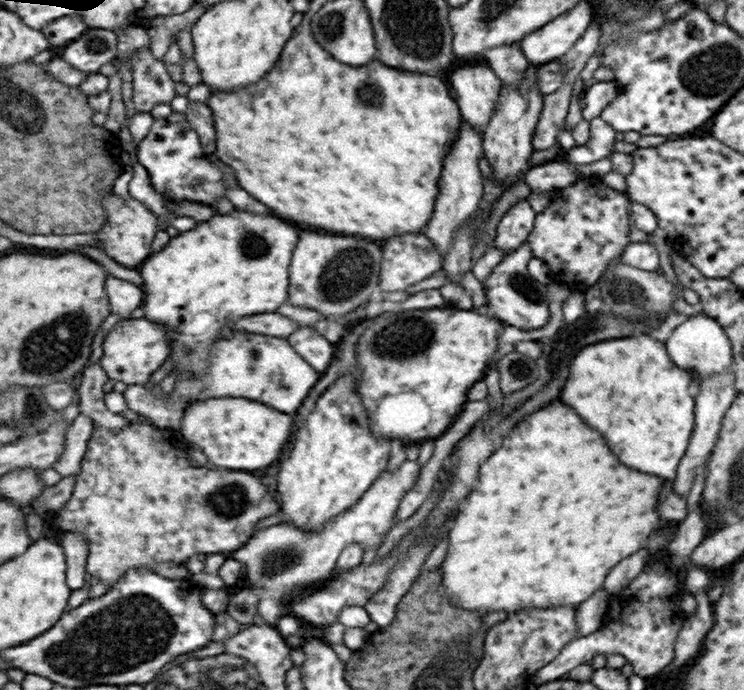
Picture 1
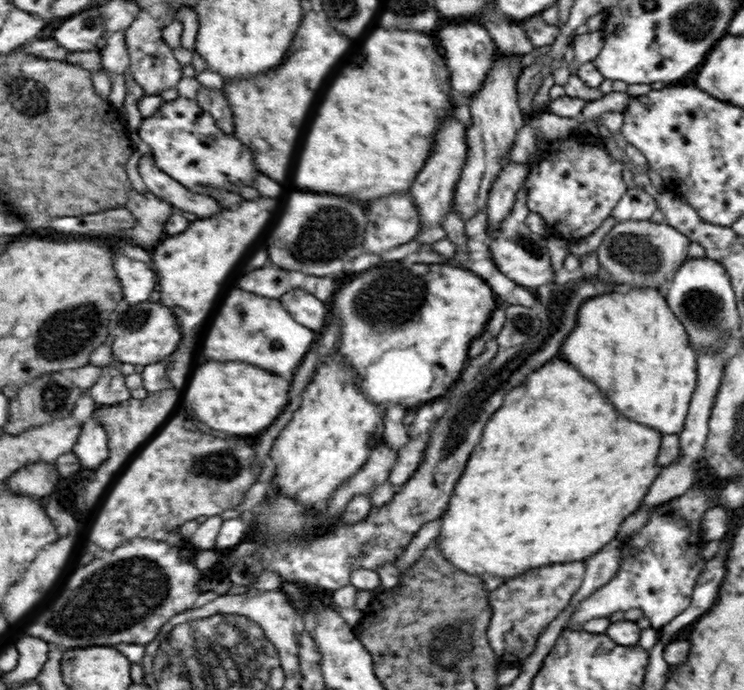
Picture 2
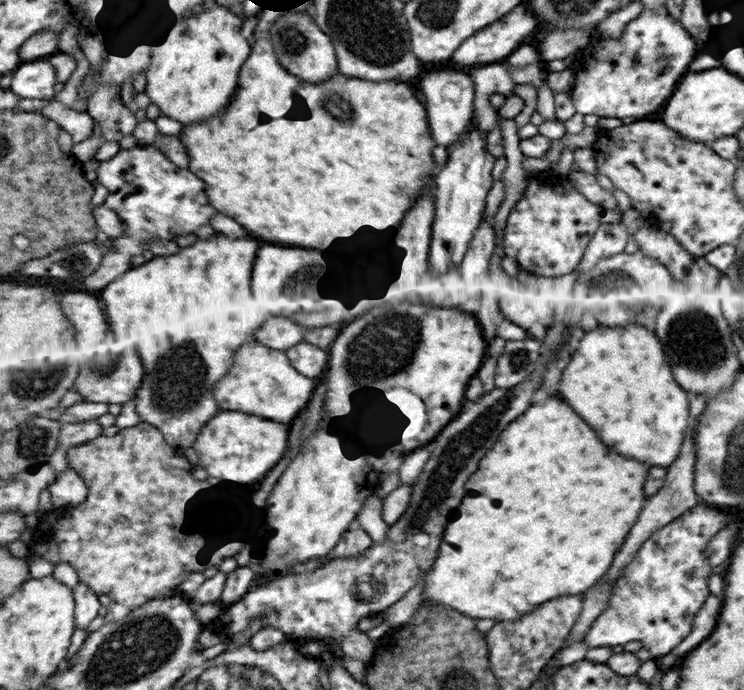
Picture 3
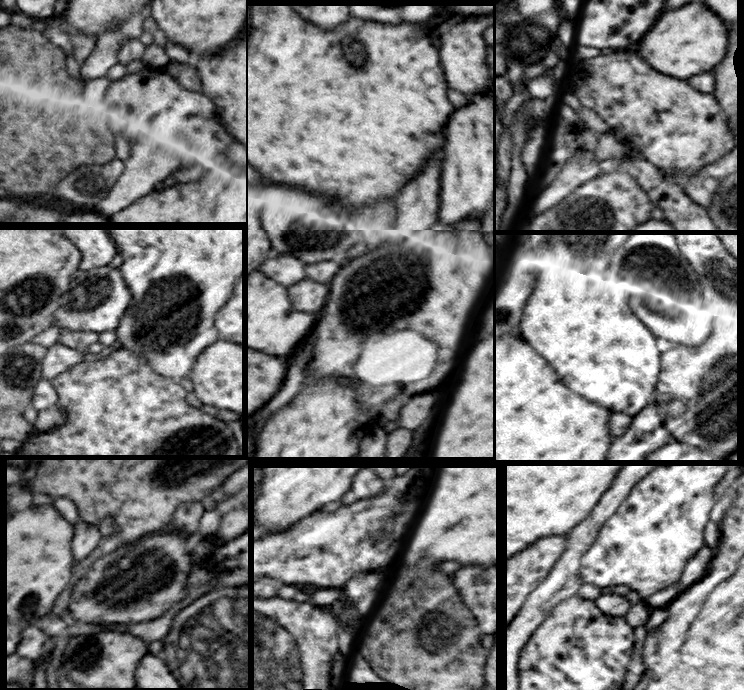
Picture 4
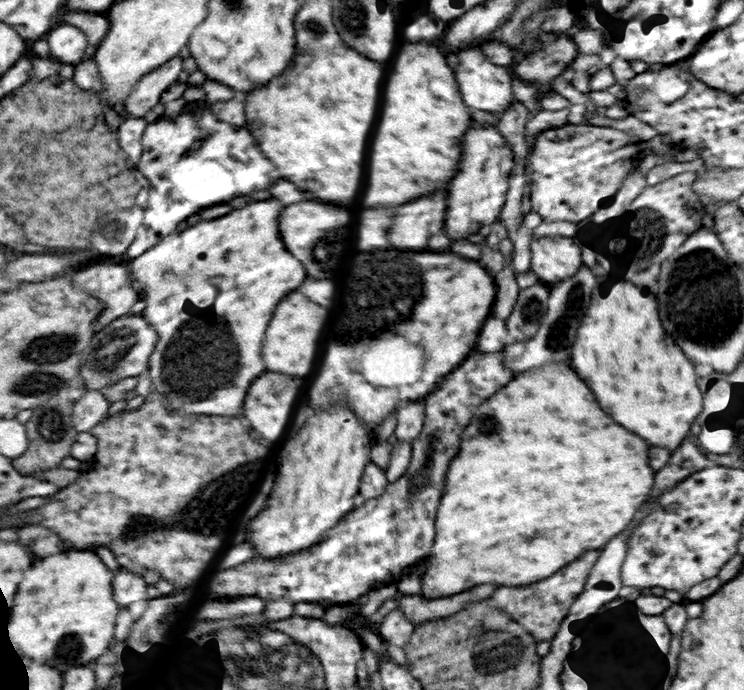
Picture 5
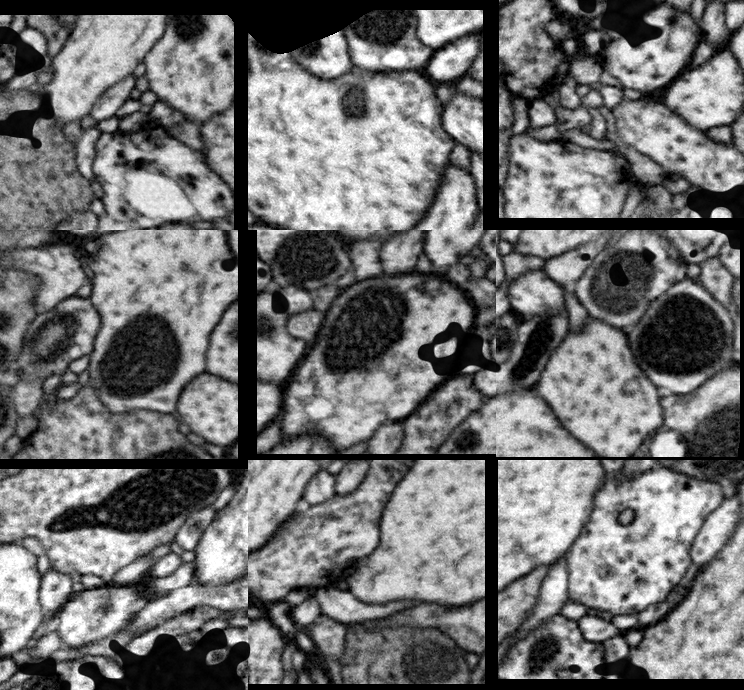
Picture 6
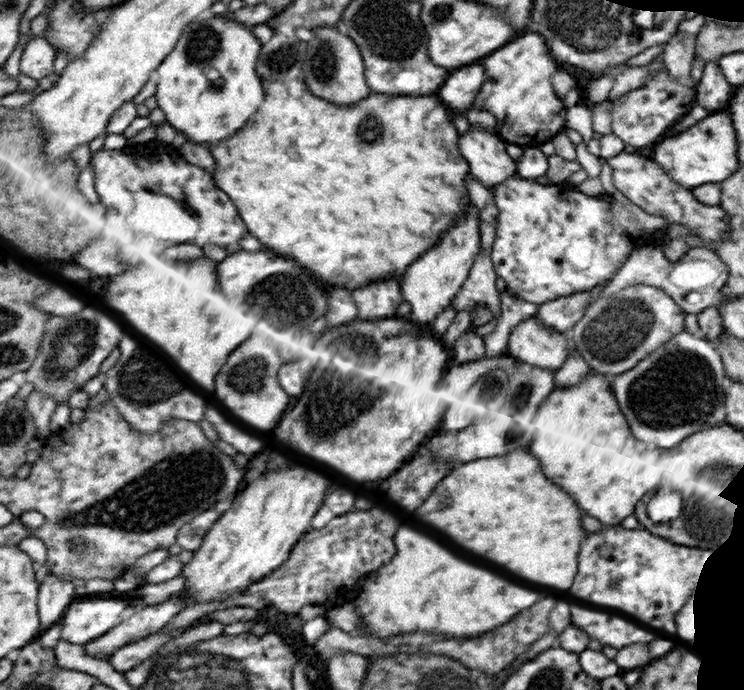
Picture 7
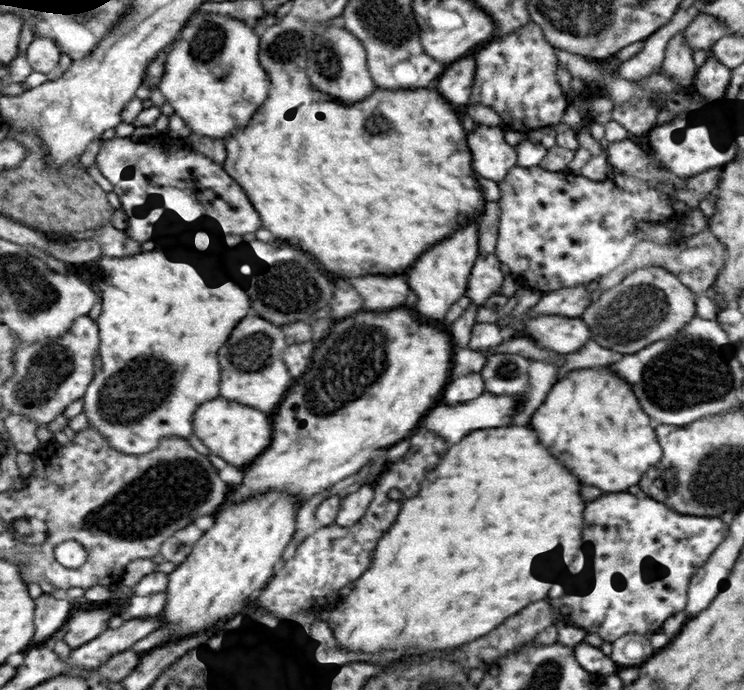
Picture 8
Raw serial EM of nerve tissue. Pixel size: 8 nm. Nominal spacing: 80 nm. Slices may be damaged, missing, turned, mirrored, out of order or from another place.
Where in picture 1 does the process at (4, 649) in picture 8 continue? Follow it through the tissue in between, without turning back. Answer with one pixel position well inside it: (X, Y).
(24, 600)

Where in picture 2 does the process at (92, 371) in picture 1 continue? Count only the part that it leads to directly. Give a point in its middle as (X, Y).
(111, 391)

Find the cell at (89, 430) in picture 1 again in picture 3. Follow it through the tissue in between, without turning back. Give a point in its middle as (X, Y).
(73, 491)

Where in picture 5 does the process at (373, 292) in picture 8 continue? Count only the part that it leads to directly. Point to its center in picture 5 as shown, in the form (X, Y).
(422, 220)

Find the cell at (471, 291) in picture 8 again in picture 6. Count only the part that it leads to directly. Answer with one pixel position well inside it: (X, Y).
(495, 247)

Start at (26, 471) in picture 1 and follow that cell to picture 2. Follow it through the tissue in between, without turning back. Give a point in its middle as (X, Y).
(40, 478)

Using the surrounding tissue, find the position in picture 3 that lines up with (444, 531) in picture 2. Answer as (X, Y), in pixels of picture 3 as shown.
(444, 569)

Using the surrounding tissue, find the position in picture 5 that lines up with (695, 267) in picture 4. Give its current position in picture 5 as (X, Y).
(739, 271)

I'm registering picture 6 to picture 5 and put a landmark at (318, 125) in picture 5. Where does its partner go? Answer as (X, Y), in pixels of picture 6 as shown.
(264, 142)

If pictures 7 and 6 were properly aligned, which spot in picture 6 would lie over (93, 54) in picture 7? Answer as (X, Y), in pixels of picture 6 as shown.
(83, 42)

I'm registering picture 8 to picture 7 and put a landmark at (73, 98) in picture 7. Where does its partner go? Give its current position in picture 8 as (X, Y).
(79, 87)

